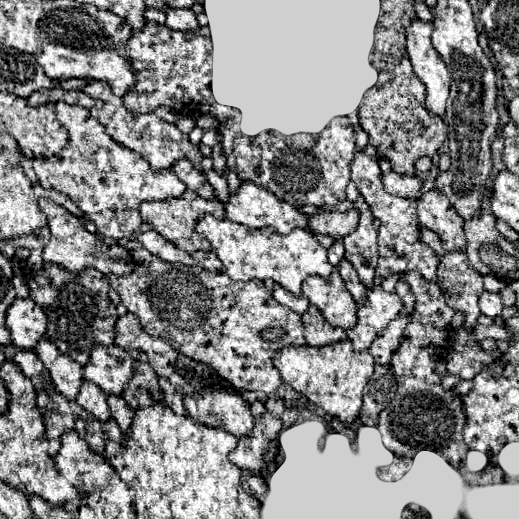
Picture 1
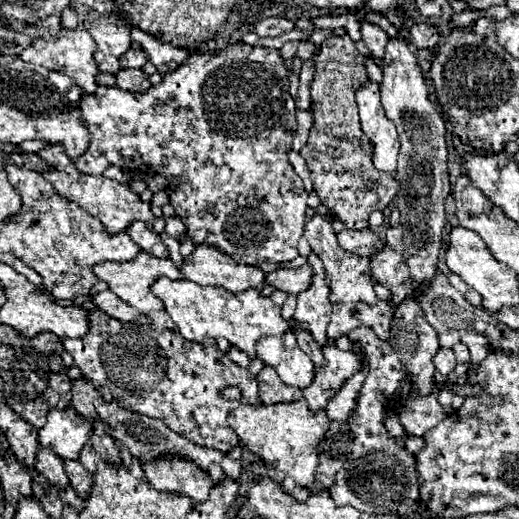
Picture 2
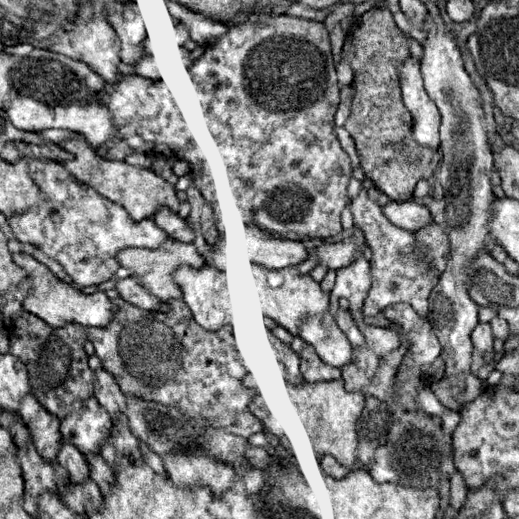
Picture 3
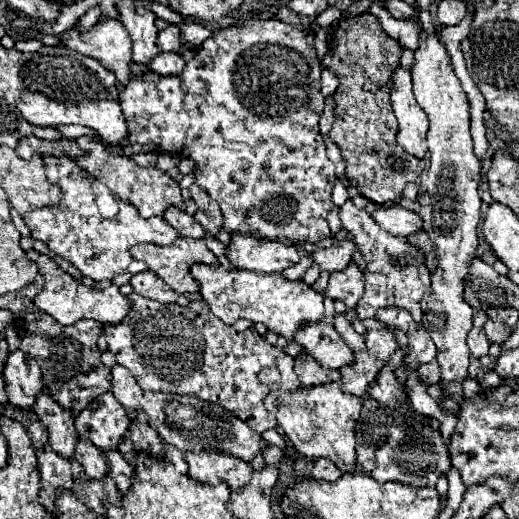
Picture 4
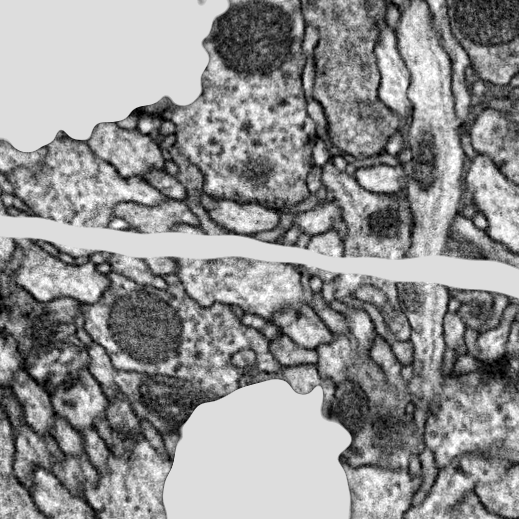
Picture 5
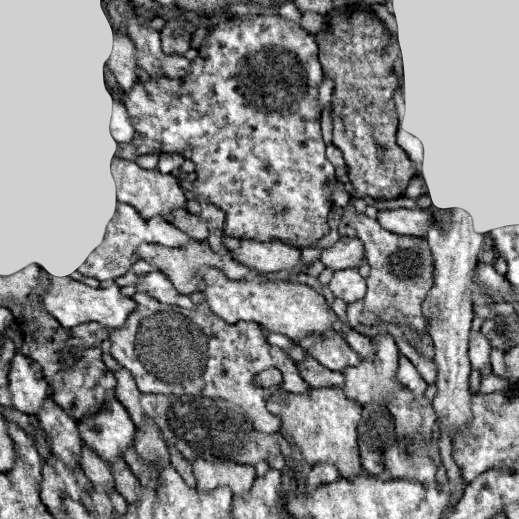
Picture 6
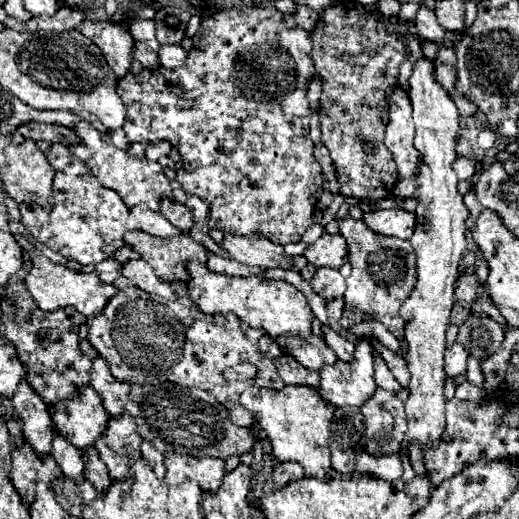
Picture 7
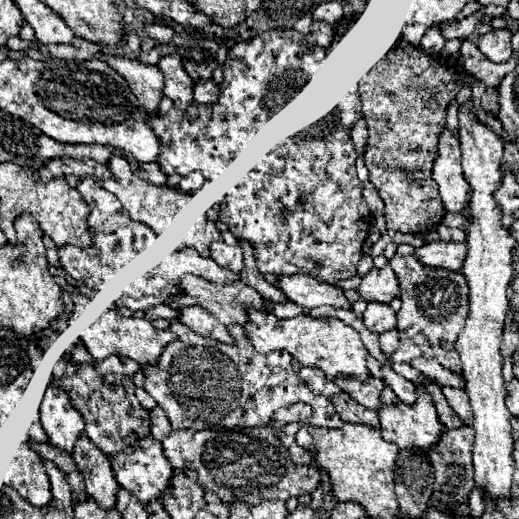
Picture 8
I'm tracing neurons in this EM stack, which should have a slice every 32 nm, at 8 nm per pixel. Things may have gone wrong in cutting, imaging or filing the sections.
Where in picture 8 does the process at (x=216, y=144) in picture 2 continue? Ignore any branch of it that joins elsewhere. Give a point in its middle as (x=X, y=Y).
(x=283, y=156)

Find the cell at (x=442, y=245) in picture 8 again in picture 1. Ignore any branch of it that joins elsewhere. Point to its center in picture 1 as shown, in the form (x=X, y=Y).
(x=406, y=187)

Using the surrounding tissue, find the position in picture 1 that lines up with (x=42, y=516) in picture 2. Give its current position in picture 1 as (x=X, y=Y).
(x=86, y=455)

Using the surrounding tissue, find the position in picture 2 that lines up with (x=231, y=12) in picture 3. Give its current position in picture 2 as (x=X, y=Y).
(x=191, y=37)

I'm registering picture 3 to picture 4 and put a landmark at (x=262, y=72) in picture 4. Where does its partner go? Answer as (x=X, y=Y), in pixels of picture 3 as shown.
(x=277, y=66)

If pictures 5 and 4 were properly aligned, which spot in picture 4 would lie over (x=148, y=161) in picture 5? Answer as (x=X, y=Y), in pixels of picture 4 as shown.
(x=168, y=200)

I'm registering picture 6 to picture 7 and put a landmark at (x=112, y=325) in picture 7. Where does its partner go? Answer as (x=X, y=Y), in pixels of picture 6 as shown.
(x=135, y=339)

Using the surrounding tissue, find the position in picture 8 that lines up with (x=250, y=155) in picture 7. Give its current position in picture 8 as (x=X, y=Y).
(x=295, y=195)

